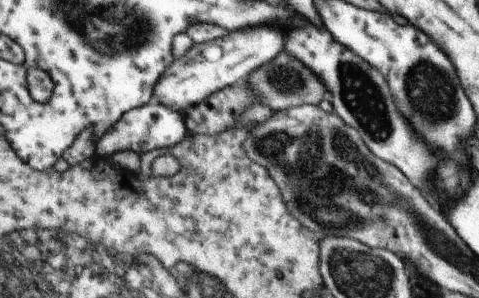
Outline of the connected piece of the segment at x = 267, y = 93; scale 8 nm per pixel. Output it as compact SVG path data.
M285 51L273 61L253 71L247 83L252 93L256 94L262 104L267 105L273 112L303 104L319 105L323 99L327 98L326 87L317 79L317 74L314 74L300 59Z

